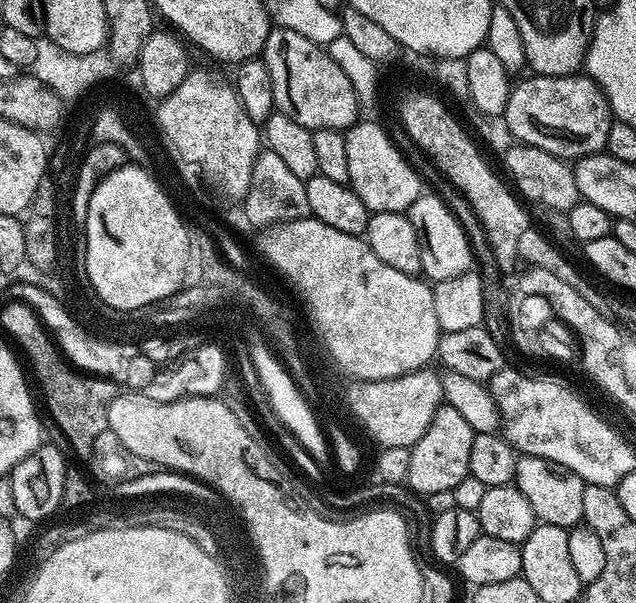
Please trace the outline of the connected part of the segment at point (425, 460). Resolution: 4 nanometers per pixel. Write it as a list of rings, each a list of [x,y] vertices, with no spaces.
[[[442,404],[435,414],[435,420],[423,432],[423,436],[410,449],[410,470],[407,486],[410,486],[418,496],[431,492],[447,492],[455,489],[461,481],[469,477],[471,464],[471,440],[474,430],[455,408]]]

